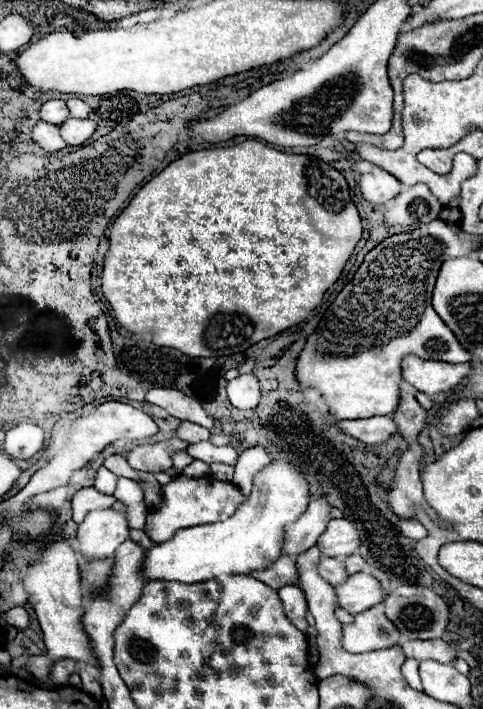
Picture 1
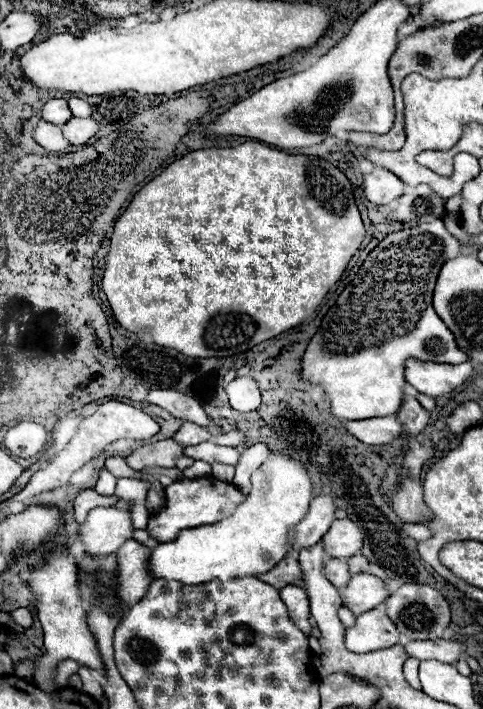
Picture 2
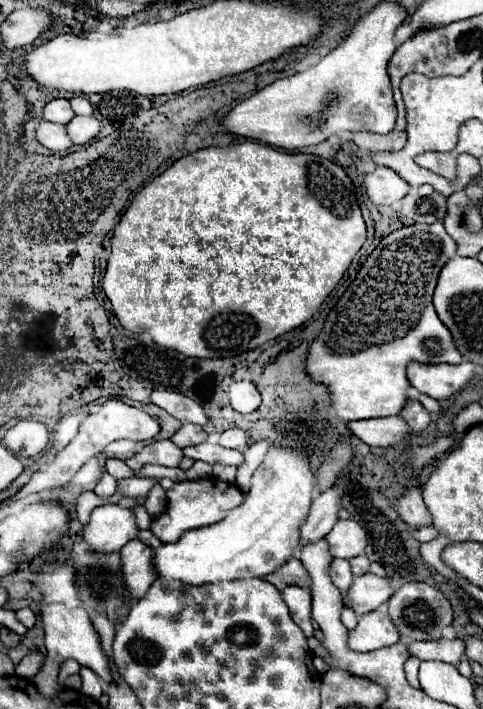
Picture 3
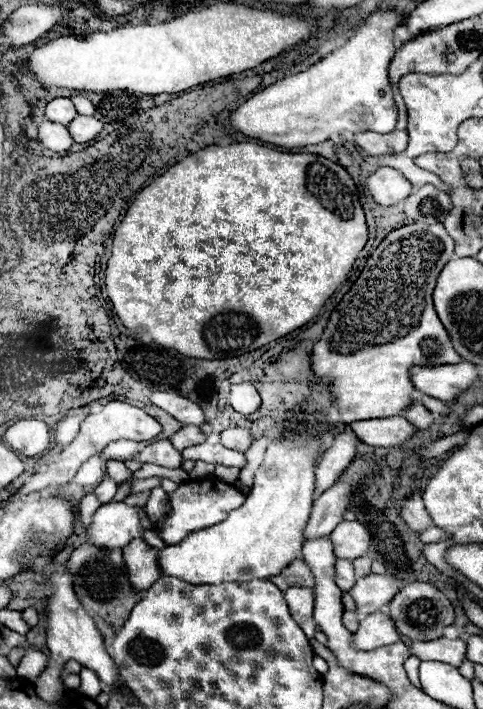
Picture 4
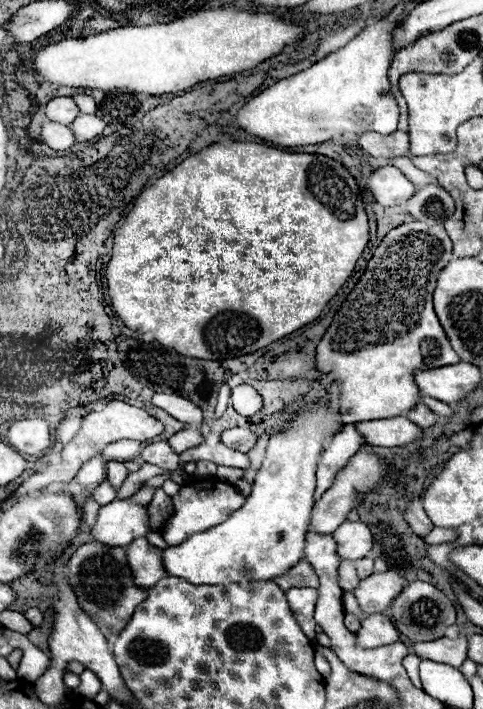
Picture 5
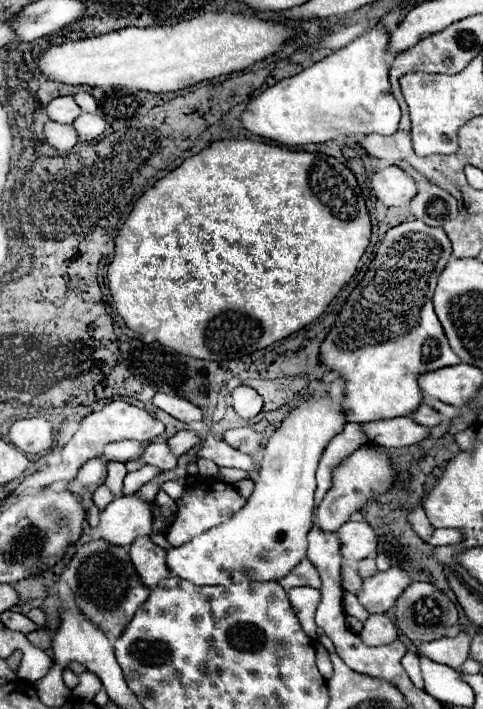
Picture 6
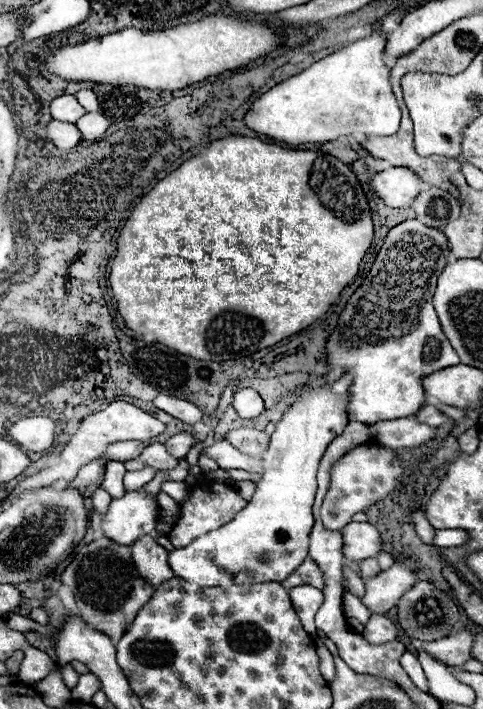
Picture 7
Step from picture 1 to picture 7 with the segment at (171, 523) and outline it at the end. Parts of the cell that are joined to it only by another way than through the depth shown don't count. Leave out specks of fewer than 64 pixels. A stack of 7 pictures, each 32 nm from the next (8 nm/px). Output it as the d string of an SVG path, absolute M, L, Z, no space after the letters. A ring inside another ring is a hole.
M204 482L198 484L190 490L190 498L186 502L180 504L180 518L174 526L174 530L170 532L170 540L176 548L184 548L188 544L192 544L192 540L196 540L196 536L202 536L204 532L216 530L222 524L226 524L228 520L234 520L236 512L240 512L244 506L248 504L248 500L244 500L238 492L232 490L232 486L228 484L218 484L218 482Z

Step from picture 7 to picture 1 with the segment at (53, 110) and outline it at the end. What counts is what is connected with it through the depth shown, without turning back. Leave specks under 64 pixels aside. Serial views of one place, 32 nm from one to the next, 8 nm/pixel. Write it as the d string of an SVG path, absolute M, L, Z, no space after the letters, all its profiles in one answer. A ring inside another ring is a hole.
M48 100L42 110L40 110L40 118L48 124L64 124L64 120L68 118L68 108L64 100Z

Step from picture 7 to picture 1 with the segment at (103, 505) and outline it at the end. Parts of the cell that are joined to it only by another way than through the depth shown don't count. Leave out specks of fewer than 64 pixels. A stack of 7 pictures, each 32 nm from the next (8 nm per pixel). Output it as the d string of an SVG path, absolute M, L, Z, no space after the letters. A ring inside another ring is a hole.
M102 466L102 468L98 470L94 488L96 488L98 492L102 492L102 494L112 494L112 492L114 492L114 486L116 486L116 480L118 480L118 476L112 474L112 472L108 472L108 470Z

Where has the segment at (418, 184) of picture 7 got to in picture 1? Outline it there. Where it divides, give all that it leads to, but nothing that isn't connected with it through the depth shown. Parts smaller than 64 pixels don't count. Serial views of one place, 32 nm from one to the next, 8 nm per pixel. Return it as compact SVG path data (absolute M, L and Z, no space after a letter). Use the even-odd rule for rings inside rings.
M374 166L368 174L360 178L362 196L372 204L386 204L388 200L396 198L404 186L386 170Z

